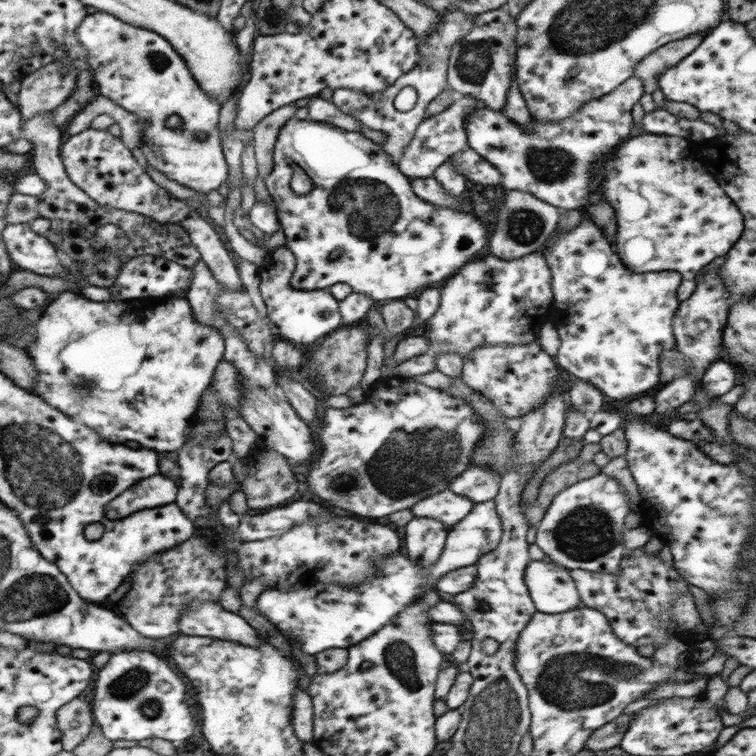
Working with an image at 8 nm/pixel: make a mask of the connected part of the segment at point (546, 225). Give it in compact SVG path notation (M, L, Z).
M504 191L504 197L498 198L498 210L496 210L496 226L489 236L488 252L502 260L514 260L523 256L542 251L547 240L551 238L561 218L558 208L538 200L533 194L524 191Z

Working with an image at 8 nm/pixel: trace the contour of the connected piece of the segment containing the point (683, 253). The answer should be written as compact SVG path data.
M635 132L622 142L622 146L618 148L616 156L613 153L609 155L604 161L596 165L596 174L602 174L604 182L600 185L604 190L604 197L602 201L608 202L615 210L617 220L617 233L615 236L615 243L613 250L620 257L626 268L630 268L632 272L660 272L660 271L674 271L681 275L680 290L677 291L677 299L682 303L695 291L696 283L695 276L702 270L704 266L710 264L714 258L726 254L734 243L742 236L744 219L743 214L739 208L734 204L734 201L724 192L724 189L717 183L708 172L705 170L704 161L700 158L698 153L698 145L694 145L691 141L679 136L655 135L652 133Z

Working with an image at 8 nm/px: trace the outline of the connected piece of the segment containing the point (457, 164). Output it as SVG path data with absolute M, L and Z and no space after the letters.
M474 149L458 151L449 160L454 165L456 173L462 173L462 176L468 178L470 184L492 186L501 184L502 175L498 169L492 167L490 162L484 161L484 158Z

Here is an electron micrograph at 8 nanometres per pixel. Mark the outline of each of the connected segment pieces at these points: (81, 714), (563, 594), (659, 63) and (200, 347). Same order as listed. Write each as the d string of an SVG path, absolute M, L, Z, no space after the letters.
M89 698L71 700L58 709L58 728L63 750L73 751L87 738L94 725Z
M531 560L524 581L538 612L556 614L583 606L569 570L554 562Z
M708 29L704 33L687 37L672 43L660 46L658 50L646 56L634 70L634 77L640 79L645 84L645 94L654 94L659 96L660 84L658 84L658 76L664 74L668 68L676 66L680 60L684 60L686 56L690 56L696 47L702 44L702 40L712 32Z
M64 291L59 294L41 315L41 319L35 324L36 340L26 348L27 354L32 359L37 370L33 394L43 397L48 404L54 405L60 412L83 421L84 424L94 428L104 440L112 444L121 444L127 440L138 442L141 447L159 452L178 451L186 441L187 428L192 423L199 407L199 400L203 392L211 384L213 374L218 363L223 360L225 340L219 330L213 329L195 321L189 301L186 297L168 296L168 298L146 298L146 300L128 300L128 302L92 301L74 291Z

